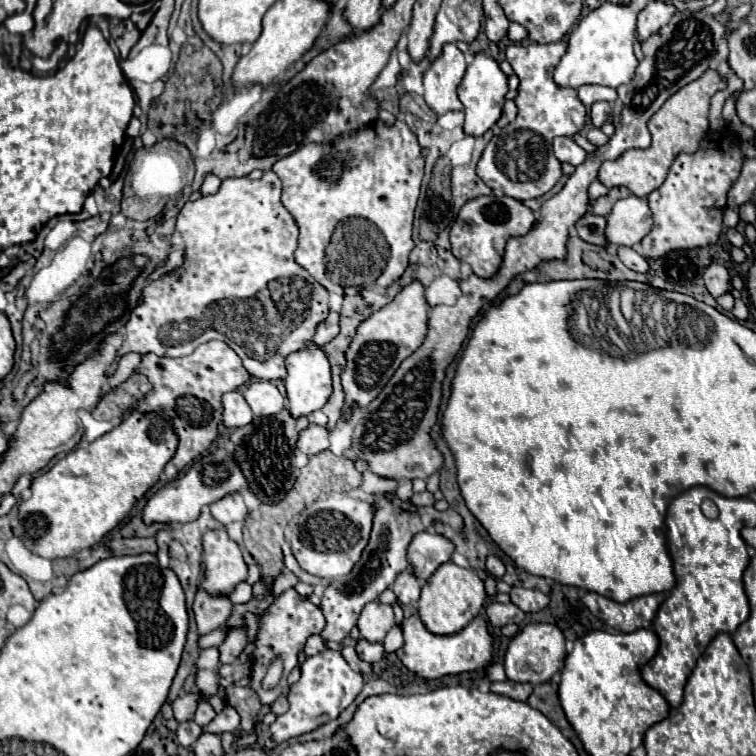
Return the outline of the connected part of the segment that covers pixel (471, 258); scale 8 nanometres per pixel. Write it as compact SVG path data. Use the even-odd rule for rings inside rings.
M479 196L469 200L457 214L457 220L451 228L451 246L453 254L461 260L467 262L473 272L481 278L491 278L503 260L503 250L505 242L511 236L523 236L531 230L535 222L533 210L527 208L523 202L513 200L505 196L505 200L495 200L495 196Z

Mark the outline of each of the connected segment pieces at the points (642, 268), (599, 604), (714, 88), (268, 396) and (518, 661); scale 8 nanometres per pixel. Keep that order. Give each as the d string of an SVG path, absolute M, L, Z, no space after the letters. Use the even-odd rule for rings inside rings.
M621 246L621 248L617 250L617 256L619 256L619 260L621 260L627 268L631 268L631 270L635 270L635 272L647 272L647 270L649 270L647 260L645 260L641 254L637 254L633 248Z
M587 592L583 596L583 604L591 610L591 614L601 618L605 624L609 624L619 632L635 632L635 628L651 628L659 604L663 600L665 600L663 592L637 596L625 604L605 598L597 592Z
M709 68L703 76L699 76L697 80L689 82L687 86L683 86L679 92L675 92L649 120L649 130L653 136L653 142L647 150L639 150L639 148L631 148L627 150L623 156L619 156L613 162L603 162L599 168L599 182L605 184L607 188L613 186L627 186L635 196L645 198L649 196L653 190L657 190L663 180L667 178L667 172L673 164L673 160L681 154L693 154L703 136L709 132L709 100L715 92L725 90L727 84L725 80L717 74L717 70Z
M251 382L245 390L243 396L247 404L251 406L255 416L273 416L275 412L281 412L285 408L283 396L279 394L277 386L273 382Z
M529 624L519 634L515 634L505 652L505 674L513 682L529 682L529 684L543 684L551 680L553 674L563 668L565 656L565 638L561 630L553 624Z

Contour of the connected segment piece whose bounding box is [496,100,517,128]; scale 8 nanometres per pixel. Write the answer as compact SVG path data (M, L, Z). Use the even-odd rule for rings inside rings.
M507 100L505 106L503 106L503 114L501 114L501 118L499 118L496 124L503 128L503 126L511 124L515 120L515 116L517 116L517 106L515 106L513 100Z

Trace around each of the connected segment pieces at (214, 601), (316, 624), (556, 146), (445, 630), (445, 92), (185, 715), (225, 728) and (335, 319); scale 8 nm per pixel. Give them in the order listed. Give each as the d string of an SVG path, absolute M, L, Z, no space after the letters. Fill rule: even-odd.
M199 590L193 602L199 636L223 626L231 616L231 610L233 610L233 604L227 596L209 596L207 592Z
M295 588L285 590L267 610L261 612L261 628L259 628L259 634L257 634L257 640L255 640L255 652L253 652L255 664L253 664L253 672L251 672L251 688L259 694L261 704L273 704L275 698L289 694L287 676L297 666L299 650L303 650L307 638L313 636L313 634L319 634L323 630L323 626L325 626L323 612L315 604L311 604L307 598L299 596ZM273 656L281 656L283 658L283 676L281 676L277 688L265 690L261 686L261 682L265 678L267 666L273 660Z
M569 136L555 138L553 140L553 152L555 152L555 158L559 162L569 162L573 166L579 166L587 158L587 152L583 148L579 148Z
M453 562L441 564L427 580L419 598L419 618L433 634L455 634L465 628L483 608L487 600L483 580L469 568L461 568Z
M445 44L443 54L427 68L423 76L425 102L439 116L451 110L463 110L457 98L457 86L465 74L465 56L455 44Z
M191 692L191 694L181 694L175 702L173 702L173 714L177 722L185 722L185 720L193 720L195 708L199 702L199 692Z
M225 706L207 726L205 730L207 732L213 732L213 734L223 734L223 732L235 732L239 728L239 714L233 706Z
M333 310L333 312L329 314L329 318L323 320L323 324L319 324L313 340L315 340L315 344L323 346L323 344L331 342L337 334L339 334L339 312Z

